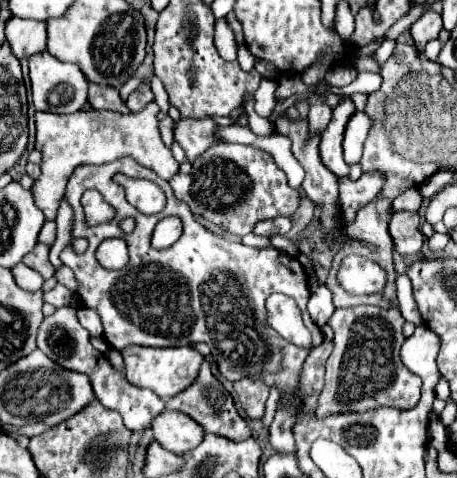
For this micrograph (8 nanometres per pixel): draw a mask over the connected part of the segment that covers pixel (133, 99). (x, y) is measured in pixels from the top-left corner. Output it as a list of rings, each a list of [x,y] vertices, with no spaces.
[[[141,86],[141,88],[135,90],[133,94],[129,94],[129,98],[127,98],[127,108],[133,110],[133,112],[139,112],[139,110],[143,110],[151,100],[153,100],[151,88],[149,88],[149,86]]]

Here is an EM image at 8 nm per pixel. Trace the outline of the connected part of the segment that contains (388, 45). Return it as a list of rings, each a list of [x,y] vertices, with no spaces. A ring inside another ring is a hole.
[[[385,38],[383,40],[383,44],[377,48],[377,52],[375,52],[375,56],[377,56],[377,62],[379,64],[383,64],[389,56],[391,56],[391,52],[393,52],[393,48],[395,48],[395,40],[391,40],[391,38]]]

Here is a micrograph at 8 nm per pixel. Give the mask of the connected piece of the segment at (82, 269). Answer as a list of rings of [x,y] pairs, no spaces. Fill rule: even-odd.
[[[129,156],[119,158],[109,164],[101,166],[79,166],[71,174],[67,182],[65,198],[75,210],[75,224],[73,236],[87,238],[89,248],[85,254],[75,254],[73,246],[67,246],[61,252],[61,262],[75,272],[79,280],[79,296],[87,308],[99,312],[103,322],[103,336],[105,340],[123,350],[127,346],[191,346],[197,342],[205,342],[213,350],[213,358],[219,364],[219,372],[237,382],[241,378],[255,378],[265,380],[269,386],[279,382],[281,396],[293,398],[297,394],[297,378],[305,358],[309,356],[309,348],[299,348],[285,338],[281,338],[275,330],[269,332],[255,332],[255,320],[265,318],[265,300],[273,292],[281,292],[291,296],[303,312],[303,322],[312,334],[312,344],[317,346],[324,337],[311,320],[307,312],[307,274],[303,266],[289,254],[279,252],[277,248],[249,248],[241,242],[229,242],[205,226],[201,226],[187,204],[175,200],[171,186],[167,180],[155,176],[149,168],[143,168]],[[119,164],[119,166],[117,166]],[[121,172],[129,178],[145,178],[161,186],[167,196],[167,206],[163,212],[145,216],[137,212],[125,198],[125,190],[113,182],[113,176]],[[85,190],[97,190],[107,204],[113,206],[115,218],[97,226],[87,226],[85,212],[81,206],[81,196]],[[125,216],[133,216],[137,220],[137,228],[131,234],[123,234],[119,230],[119,222]],[[165,216],[179,216],[183,220],[183,234],[171,248],[155,250],[151,246],[151,236],[155,224]],[[107,238],[127,238],[129,246],[129,264],[123,270],[107,270],[103,268],[97,258],[97,246]],[[131,256],[139,256],[139,260],[131,260]],[[283,342],[283,344],[281,344]]]

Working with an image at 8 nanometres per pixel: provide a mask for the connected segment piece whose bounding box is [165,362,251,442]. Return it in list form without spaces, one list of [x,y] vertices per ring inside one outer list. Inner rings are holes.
[[[205,362],[201,366],[201,372],[199,372],[199,378],[193,386],[189,386],[187,390],[183,390],[181,394],[173,396],[167,404],[165,404],[169,410],[179,410],[187,416],[191,416],[195,422],[199,422],[207,432],[213,432],[213,434],[219,434],[219,436],[225,436],[229,440],[235,440],[235,442],[241,442],[241,440],[247,440],[251,436],[251,428],[247,426],[247,422],[239,416],[235,404],[233,404],[233,398],[231,394],[225,390],[225,386],[213,376],[211,372],[211,366],[209,362]]]

